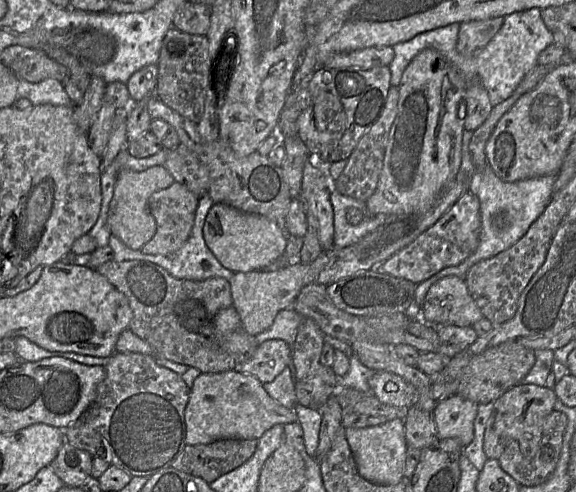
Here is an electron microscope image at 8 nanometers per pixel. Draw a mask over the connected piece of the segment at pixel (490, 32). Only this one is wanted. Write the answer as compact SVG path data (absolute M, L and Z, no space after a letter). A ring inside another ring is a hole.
M499 16L460 23L457 51L464 56L471 56L479 52L499 31L503 21L504 17Z

